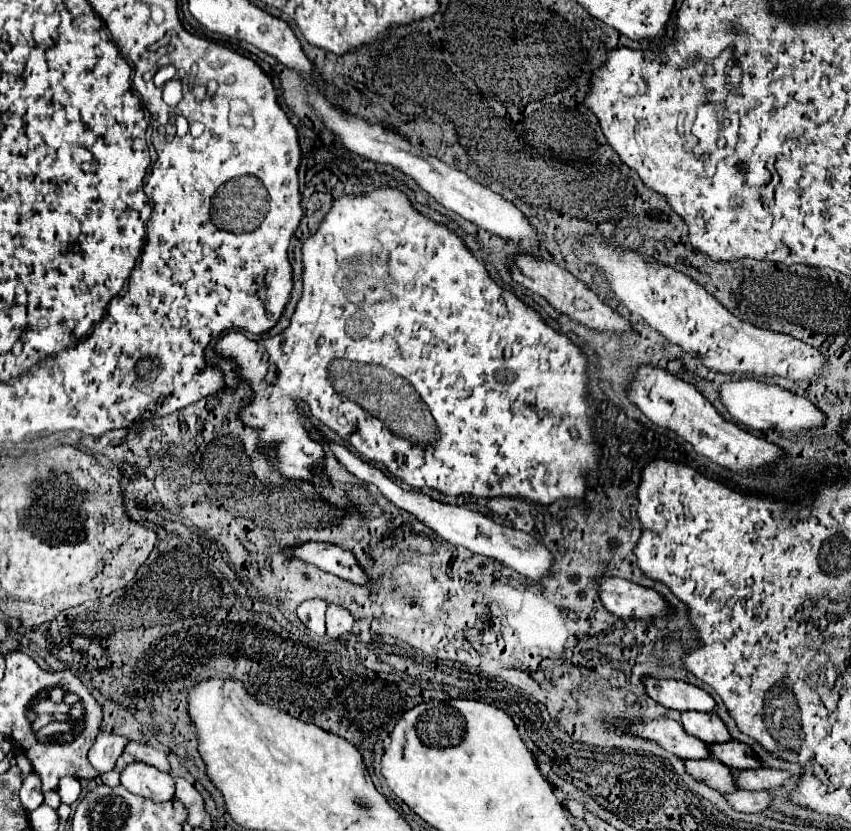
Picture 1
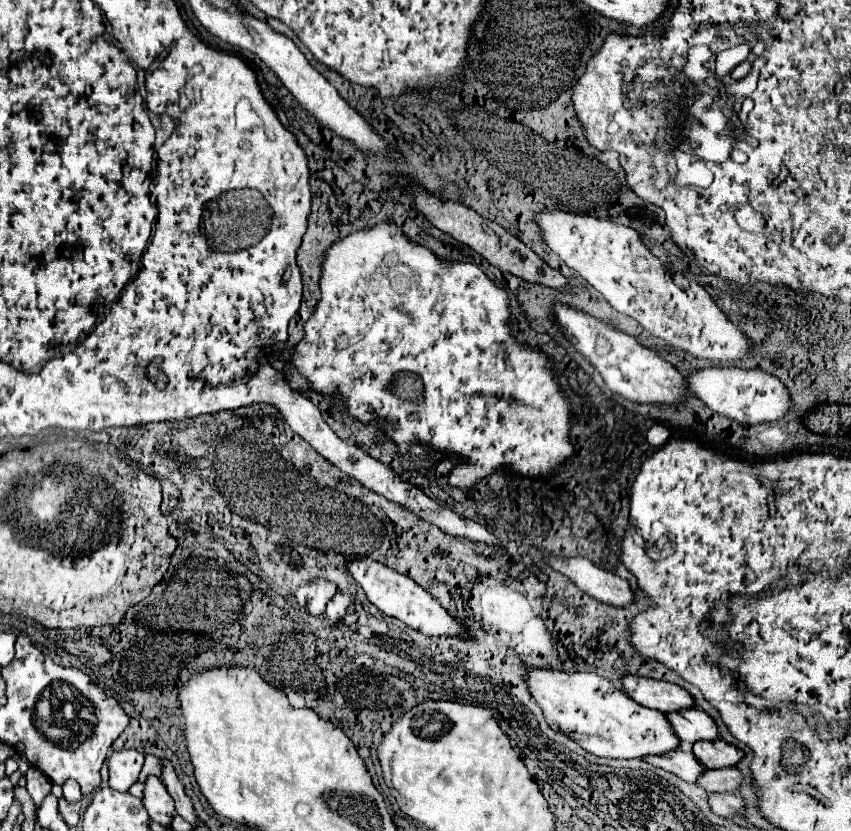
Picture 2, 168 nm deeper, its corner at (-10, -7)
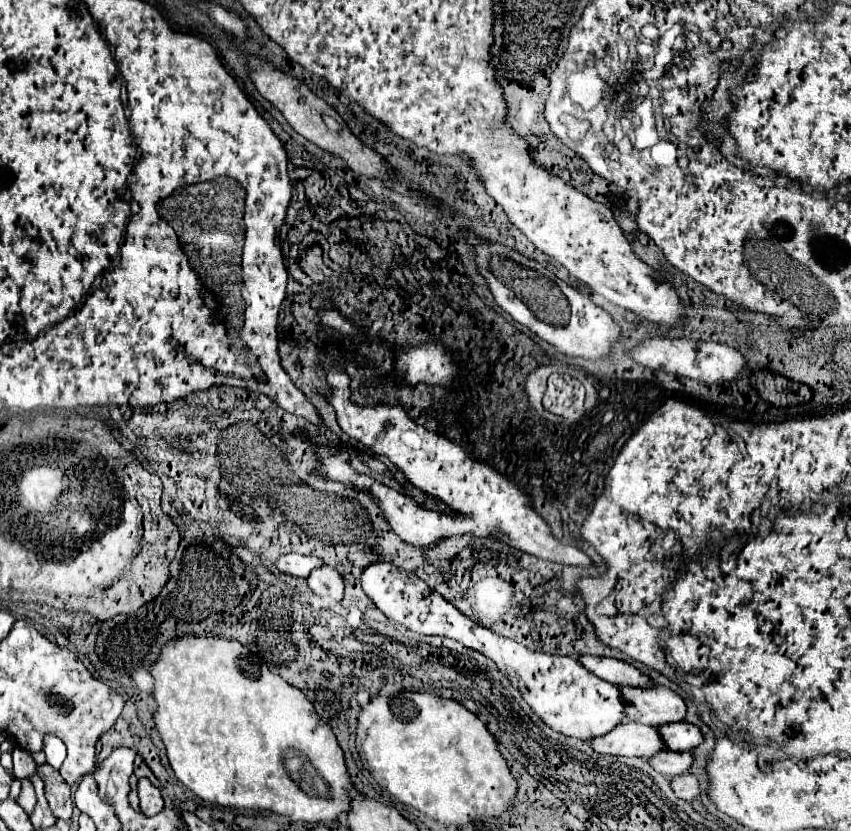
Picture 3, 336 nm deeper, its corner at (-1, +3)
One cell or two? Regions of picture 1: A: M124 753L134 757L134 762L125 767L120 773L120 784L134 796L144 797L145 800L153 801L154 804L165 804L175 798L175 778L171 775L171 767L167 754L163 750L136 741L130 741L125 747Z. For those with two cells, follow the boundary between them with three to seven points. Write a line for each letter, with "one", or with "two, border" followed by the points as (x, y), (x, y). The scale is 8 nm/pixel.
A: two, border (134, 760), (151, 764), (170, 774)

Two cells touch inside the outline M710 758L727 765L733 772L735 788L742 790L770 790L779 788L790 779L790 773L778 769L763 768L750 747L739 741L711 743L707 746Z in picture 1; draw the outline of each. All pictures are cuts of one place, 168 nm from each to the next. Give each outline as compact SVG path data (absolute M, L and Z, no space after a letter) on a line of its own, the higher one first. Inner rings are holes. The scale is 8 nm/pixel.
M730 740L724 743L708 744L707 748L710 758L719 761L722 765L727 765L731 770L762 768L762 763L745 743Z
M758 768L734 770L733 782L735 788L742 790L770 790L779 788L790 779L790 773L778 769Z

